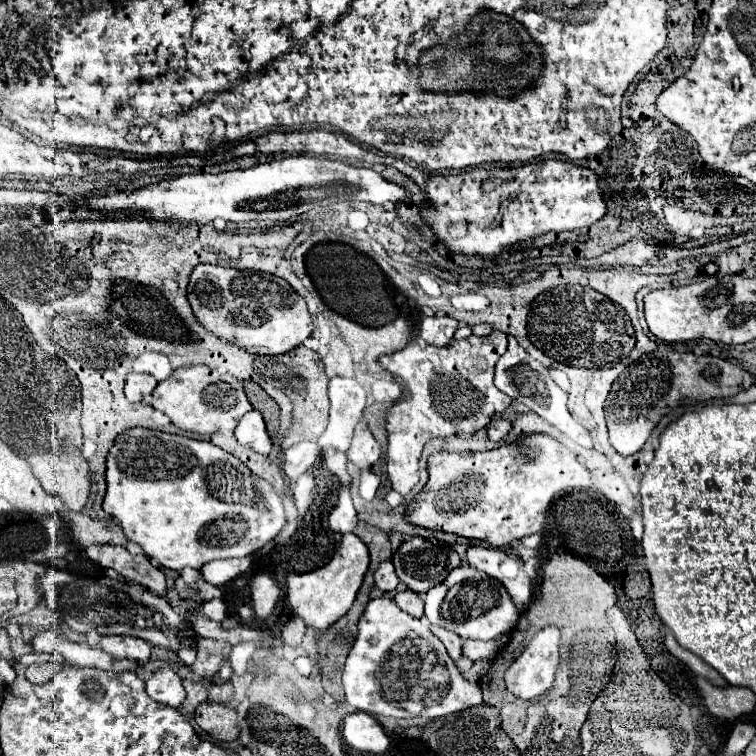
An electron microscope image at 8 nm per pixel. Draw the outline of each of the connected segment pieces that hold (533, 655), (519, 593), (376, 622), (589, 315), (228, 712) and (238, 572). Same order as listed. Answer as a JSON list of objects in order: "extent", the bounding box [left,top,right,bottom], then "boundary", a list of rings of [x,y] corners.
[{"extent":[505,626,561,700],"boundary":[[[545,626],[539,630],[527,644],[527,648],[521,652],[521,656],[507,668],[505,672],[505,686],[507,690],[521,700],[531,700],[543,692],[547,692],[553,686],[555,672],[559,666],[559,644],[561,644],[561,632],[557,626]]]},{"extent":[467,546,531,614],"boundary":[[[471,546],[467,550],[467,560],[473,568],[489,574],[497,582],[501,582],[517,606],[519,614],[523,614],[531,602],[531,580],[523,570],[523,560],[515,554],[485,548],[485,546]]]},{"extent":[343,596,481,718],"boundary":[[[379,596],[369,600],[365,606],[365,612],[359,620],[359,632],[357,640],[347,656],[345,670],[343,670],[343,686],[345,686],[345,700],[361,712],[369,714],[381,714],[381,716],[397,716],[397,718],[413,718],[413,716],[425,716],[425,718],[439,718],[447,714],[455,714],[473,706],[479,706],[481,690],[477,684],[467,682],[453,660],[449,660],[449,654],[445,646],[433,636],[433,632],[419,620],[403,612],[391,598]]]},{"extent":[527,284,635,368],"boundary":[[[589,284],[557,286],[537,296],[531,304],[527,330],[531,342],[541,352],[569,366],[589,364],[589,368],[611,368],[635,348],[635,328],[625,308],[589,288]]]},{"extent":[195,702,239,742],"boundary":[[[215,702],[199,704],[195,710],[195,722],[215,740],[231,742],[239,736],[237,712],[225,704],[215,704]]]},{"extent":[201,556,253,586],"boundary":[[[251,556],[235,558],[235,560],[213,560],[213,562],[205,564],[205,568],[201,568],[201,576],[209,584],[225,586],[231,580],[235,580],[235,578],[239,578],[243,574],[249,574],[251,566],[253,566]]]}]

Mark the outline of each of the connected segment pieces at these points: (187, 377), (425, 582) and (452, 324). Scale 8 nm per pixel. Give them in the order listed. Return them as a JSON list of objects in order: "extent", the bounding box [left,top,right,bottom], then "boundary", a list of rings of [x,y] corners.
[{"extent":[153,366,253,434],"boundary":[[[189,366],[175,370],[167,380],[153,390],[153,408],[169,416],[169,420],[187,432],[215,434],[221,430],[235,430],[237,422],[253,410],[239,380],[209,366]]]},{"extent":[393,538,461,594],"boundary":[[[411,538],[403,542],[403,552],[393,554],[393,564],[399,580],[413,592],[425,594],[435,584],[443,582],[461,560],[455,550],[435,540]]]},{"extent":[419,316,459,346],"boundary":[[[431,316],[423,318],[419,336],[431,346],[449,346],[459,322],[451,316]]]}]

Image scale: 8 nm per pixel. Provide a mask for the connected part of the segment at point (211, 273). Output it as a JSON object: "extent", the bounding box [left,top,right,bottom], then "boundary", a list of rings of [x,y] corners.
{"extent":[187,264,313,356],"boundary":[[[197,264],[189,278],[187,300],[197,322],[207,332],[257,356],[285,354],[313,332],[305,300],[273,274]]]}

